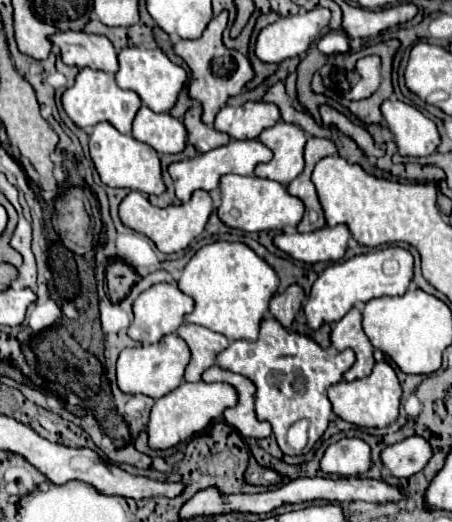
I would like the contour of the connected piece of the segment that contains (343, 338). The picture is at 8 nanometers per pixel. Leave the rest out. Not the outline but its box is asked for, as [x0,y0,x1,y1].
[330,308,374,380]

